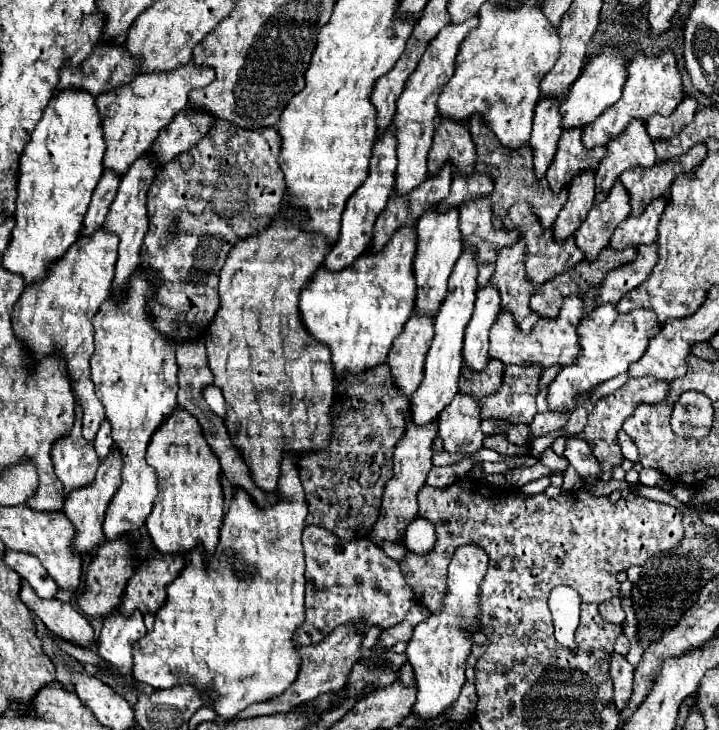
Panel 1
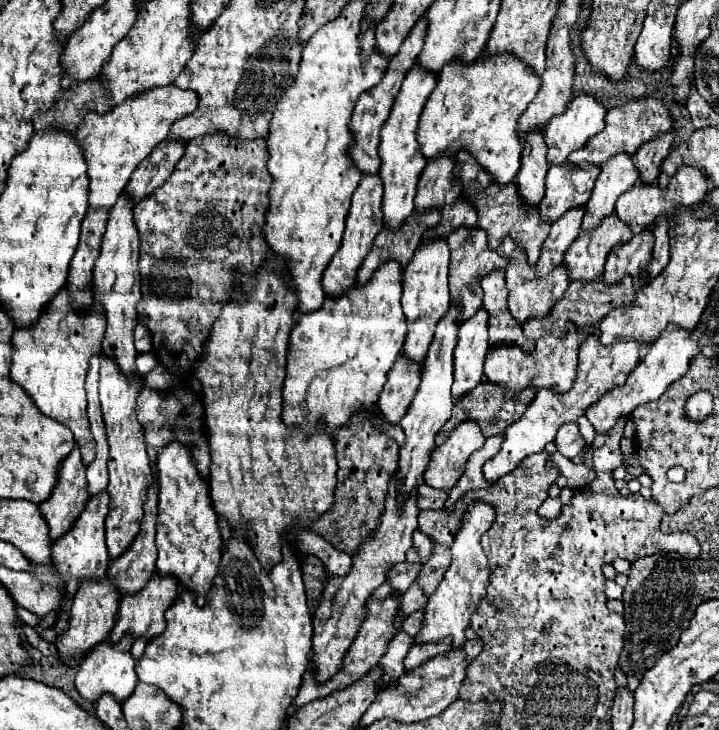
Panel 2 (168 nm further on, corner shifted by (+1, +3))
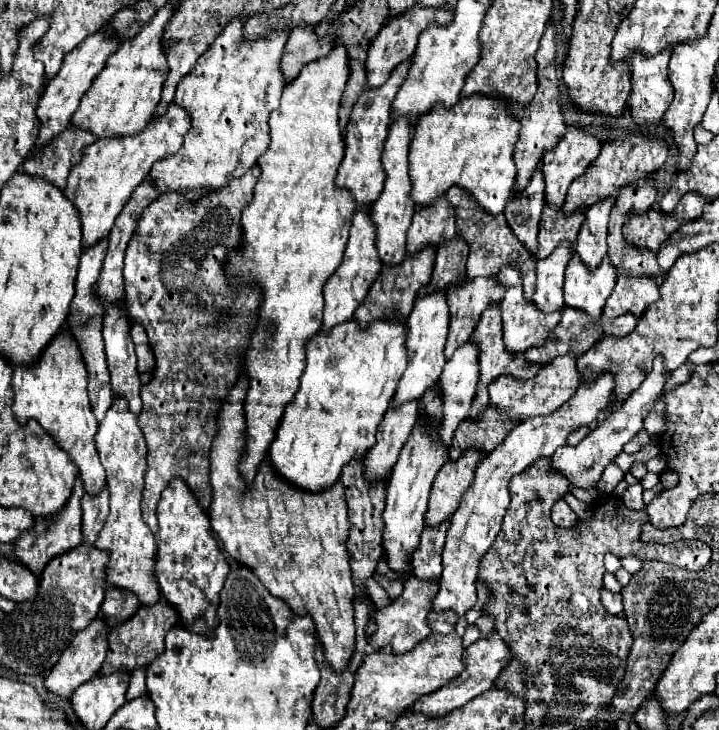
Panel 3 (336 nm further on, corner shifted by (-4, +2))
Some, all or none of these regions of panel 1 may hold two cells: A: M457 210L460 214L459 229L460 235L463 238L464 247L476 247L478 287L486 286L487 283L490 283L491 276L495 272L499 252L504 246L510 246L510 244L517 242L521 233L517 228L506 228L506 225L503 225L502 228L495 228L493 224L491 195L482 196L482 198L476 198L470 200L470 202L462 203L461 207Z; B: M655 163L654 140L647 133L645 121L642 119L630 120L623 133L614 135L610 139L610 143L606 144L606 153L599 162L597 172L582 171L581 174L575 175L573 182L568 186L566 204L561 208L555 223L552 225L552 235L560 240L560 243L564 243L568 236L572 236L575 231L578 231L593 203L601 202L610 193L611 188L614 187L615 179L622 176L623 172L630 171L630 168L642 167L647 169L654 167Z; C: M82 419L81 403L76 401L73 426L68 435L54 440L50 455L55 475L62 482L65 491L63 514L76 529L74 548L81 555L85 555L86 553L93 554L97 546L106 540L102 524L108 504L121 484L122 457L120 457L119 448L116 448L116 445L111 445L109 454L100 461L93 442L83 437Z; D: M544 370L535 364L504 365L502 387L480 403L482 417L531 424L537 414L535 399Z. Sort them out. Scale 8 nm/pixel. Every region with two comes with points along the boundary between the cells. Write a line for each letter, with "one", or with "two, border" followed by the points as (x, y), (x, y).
A: one
B: two, border (596, 173), (593, 178), (595, 185), (594, 199), (596, 202)
C: two, border (100, 461), (92, 480), (81, 487), (77, 487), (66, 497)
D: one

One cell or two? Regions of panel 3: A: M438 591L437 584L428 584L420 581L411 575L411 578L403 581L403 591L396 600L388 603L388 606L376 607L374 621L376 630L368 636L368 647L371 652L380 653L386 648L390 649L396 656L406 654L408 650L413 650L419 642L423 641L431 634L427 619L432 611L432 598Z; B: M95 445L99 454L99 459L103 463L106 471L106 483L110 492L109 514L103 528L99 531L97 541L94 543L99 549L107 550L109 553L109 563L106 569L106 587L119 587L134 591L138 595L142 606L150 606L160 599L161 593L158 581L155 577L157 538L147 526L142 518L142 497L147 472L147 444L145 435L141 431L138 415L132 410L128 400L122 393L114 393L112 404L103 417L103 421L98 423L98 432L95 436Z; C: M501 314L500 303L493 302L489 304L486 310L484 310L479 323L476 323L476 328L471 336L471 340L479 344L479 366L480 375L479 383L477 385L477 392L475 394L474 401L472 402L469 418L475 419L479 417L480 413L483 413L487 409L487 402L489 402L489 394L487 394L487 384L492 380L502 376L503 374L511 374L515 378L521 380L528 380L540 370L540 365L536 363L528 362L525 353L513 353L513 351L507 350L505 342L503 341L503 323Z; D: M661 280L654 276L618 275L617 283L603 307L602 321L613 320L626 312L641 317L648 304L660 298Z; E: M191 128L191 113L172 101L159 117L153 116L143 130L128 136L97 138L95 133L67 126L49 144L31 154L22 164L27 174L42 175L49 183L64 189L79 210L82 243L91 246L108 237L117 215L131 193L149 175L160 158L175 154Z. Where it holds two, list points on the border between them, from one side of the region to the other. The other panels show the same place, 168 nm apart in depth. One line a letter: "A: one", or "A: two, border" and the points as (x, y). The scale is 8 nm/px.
A: one
B: one
C: one
D: one
E: two, border (98, 139), (88, 143), (81, 150), (78, 161), (69, 170), (64, 189)

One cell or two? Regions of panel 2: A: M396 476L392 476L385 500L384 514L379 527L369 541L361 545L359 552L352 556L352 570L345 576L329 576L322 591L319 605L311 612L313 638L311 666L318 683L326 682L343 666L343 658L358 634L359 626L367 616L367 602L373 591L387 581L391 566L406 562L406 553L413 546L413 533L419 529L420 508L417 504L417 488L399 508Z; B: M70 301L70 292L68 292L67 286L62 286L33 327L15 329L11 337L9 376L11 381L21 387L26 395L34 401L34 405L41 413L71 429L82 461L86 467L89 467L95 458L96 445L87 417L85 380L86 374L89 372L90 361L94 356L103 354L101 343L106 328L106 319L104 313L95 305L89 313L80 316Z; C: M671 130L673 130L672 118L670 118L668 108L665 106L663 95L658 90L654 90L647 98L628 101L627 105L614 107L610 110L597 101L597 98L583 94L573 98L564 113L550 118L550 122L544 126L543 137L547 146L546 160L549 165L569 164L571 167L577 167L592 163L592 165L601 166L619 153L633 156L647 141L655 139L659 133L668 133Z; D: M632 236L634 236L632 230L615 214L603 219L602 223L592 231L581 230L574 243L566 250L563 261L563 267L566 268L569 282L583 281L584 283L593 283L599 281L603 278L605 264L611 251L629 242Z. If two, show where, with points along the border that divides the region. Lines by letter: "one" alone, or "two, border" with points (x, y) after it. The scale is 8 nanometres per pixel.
A: one
B: one
C: two, border (608, 110), (604, 115), (602, 130), (581, 148), (574, 150), (567, 157), (568, 163)
D: one

